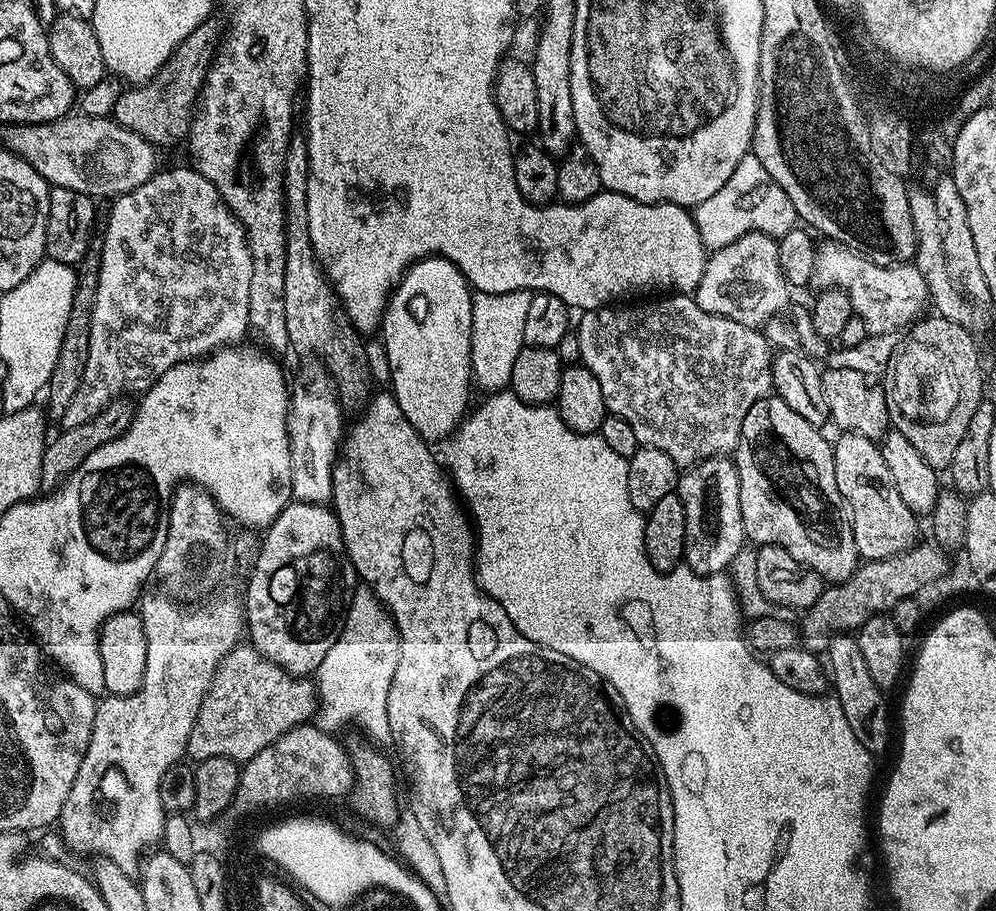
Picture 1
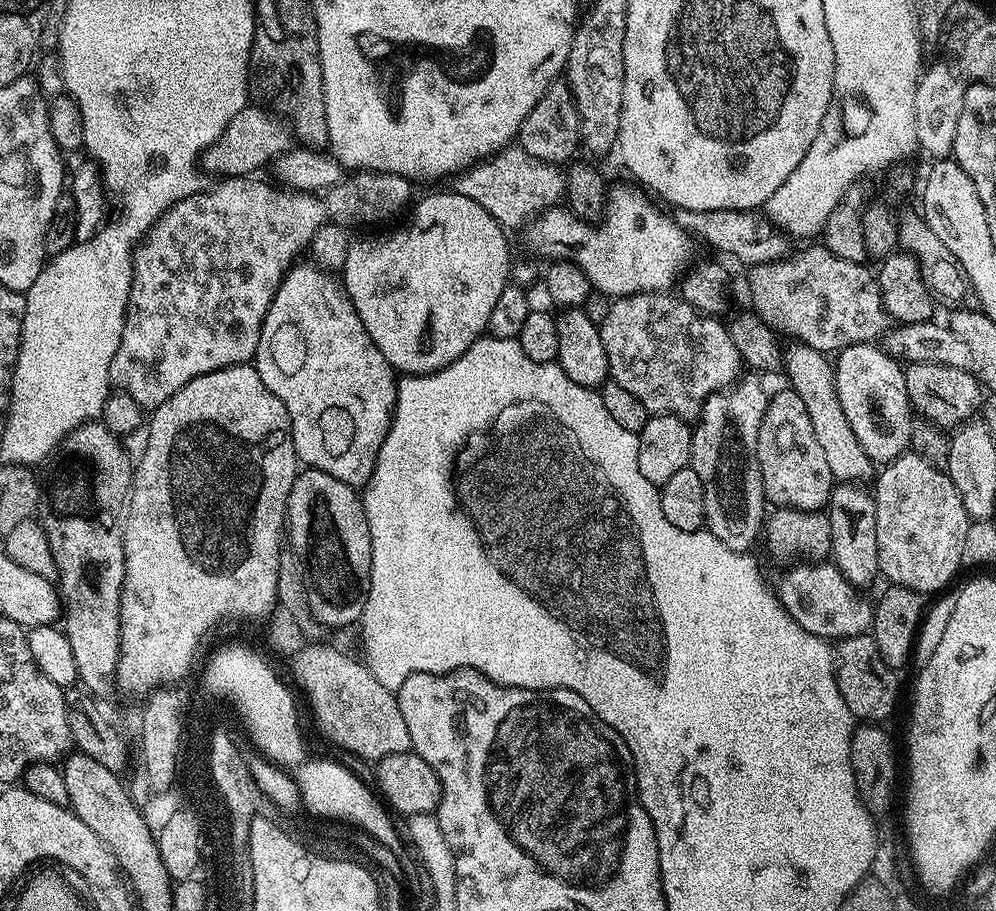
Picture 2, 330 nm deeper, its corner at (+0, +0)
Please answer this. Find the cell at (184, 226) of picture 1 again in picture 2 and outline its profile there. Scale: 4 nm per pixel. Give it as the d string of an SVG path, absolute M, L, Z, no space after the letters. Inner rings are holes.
M363 170L355 176L356 180L345 179L332 187L327 193L328 208L319 195L267 188L262 181L252 180L256 178L221 179L217 188L196 192L167 208L135 249L128 310L118 350L108 368L109 381L121 393L134 398L141 408L151 410L162 406L162 402L202 374L249 363L255 357L270 302L293 263L292 256L311 245L314 234L329 217L345 226L353 226L359 220L380 224L394 219L408 203L408 207L413 203L413 181L404 176Z

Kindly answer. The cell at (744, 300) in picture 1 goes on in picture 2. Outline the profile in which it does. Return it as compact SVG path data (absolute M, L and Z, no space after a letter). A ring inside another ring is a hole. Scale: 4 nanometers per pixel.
M823 246L810 248L797 256L792 254L768 264L755 265L749 272L752 273L748 276L748 292L752 295L752 306L756 314L768 323L769 329L777 333L785 332L786 335L792 336L788 338L814 350L836 354L840 349L849 348L852 344L875 341L875 336L883 337L889 331L890 317L880 297L880 287L876 285L873 269L868 269L864 264L846 262L830 254Z

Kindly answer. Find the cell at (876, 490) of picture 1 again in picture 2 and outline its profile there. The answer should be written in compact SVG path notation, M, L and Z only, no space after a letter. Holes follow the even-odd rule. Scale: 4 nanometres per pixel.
M792 342L789 345L788 352L786 348L782 356L782 368L783 371L788 371L788 380L792 383L789 384L791 391L796 392L798 398L802 398L803 404L806 405L806 414L810 414L810 423L814 426L814 438L818 438L818 446L822 446L822 455L830 465L833 481L871 481L874 465L866 450L862 450L854 430L850 430L850 422L846 422L846 414L842 411L842 402L838 402L833 361L825 353L805 344Z

